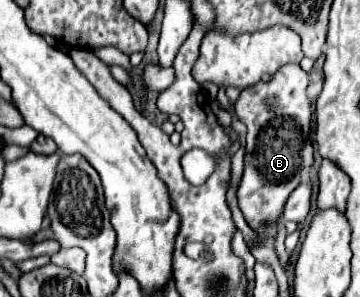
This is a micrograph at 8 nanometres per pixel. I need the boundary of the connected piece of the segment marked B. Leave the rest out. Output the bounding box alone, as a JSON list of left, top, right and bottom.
[234,65,312,243]

